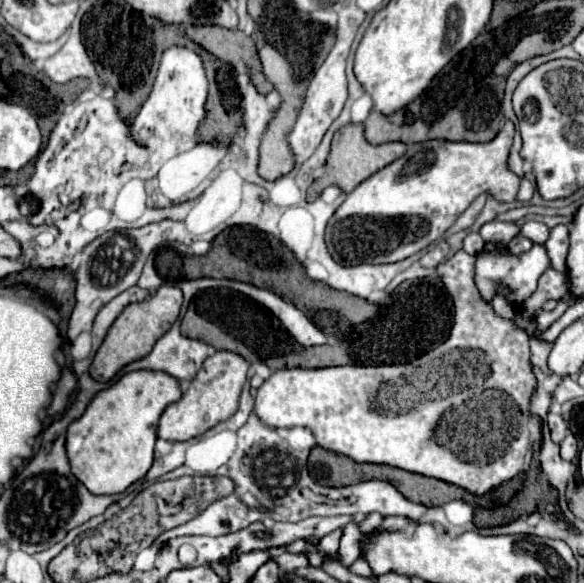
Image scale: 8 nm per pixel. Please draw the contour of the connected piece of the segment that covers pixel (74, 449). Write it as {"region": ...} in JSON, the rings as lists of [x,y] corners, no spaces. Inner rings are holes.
{"region":[[[130,371],[122,375],[114,385],[108,389],[98,391],[98,395],[90,401],[86,411],[82,413],[80,419],[70,423],[68,433],[66,433],[66,453],[68,461],[72,467],[72,473],[76,479],[92,493],[92,495],[102,495],[102,493],[122,493],[126,491],[132,483],[140,481],[154,457],[154,443],[156,443],[156,429],[158,429],[158,419],[162,411],[178,401],[182,397],[180,383],[172,375],[166,375],[164,371]]]}

